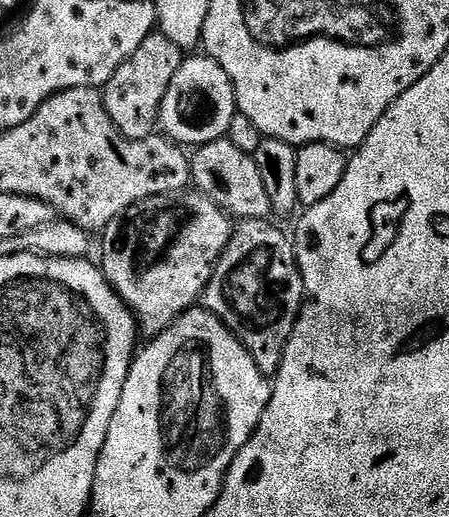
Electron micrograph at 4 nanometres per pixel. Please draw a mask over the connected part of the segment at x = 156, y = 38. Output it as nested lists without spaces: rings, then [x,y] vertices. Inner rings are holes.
[[[154,31],[114,71],[112,78],[102,86],[104,106],[118,131],[126,139],[146,139],[157,132],[160,120],[160,107],[166,95],[166,87],[170,87],[170,79],[174,79],[174,71],[184,61],[185,54],[163,33]]]

